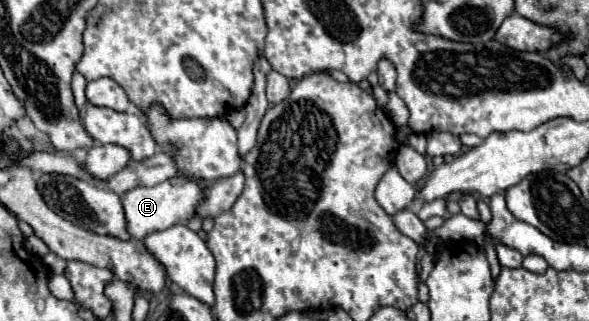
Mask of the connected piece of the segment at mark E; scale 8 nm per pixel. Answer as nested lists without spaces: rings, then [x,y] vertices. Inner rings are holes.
[[[172,177],[154,187],[136,187],[128,191],[122,199],[126,211],[126,225],[128,233],[136,239],[144,239],[148,233],[168,229],[176,223],[184,223],[198,213],[198,205],[204,201],[206,185],[196,179],[188,177]]]

